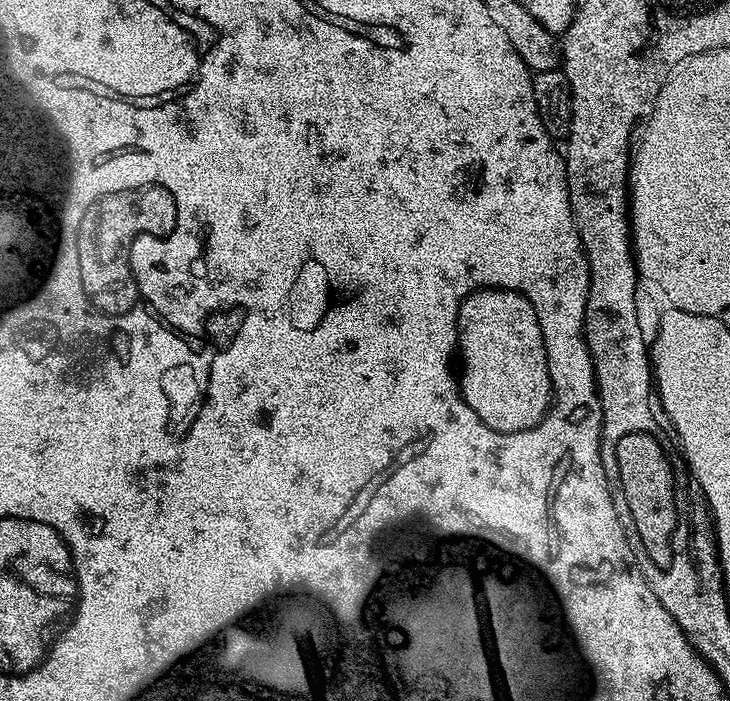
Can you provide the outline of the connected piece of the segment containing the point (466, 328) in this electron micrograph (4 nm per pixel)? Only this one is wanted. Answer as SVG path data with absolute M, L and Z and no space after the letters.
M482 288L475 292L471 292L465 300L460 302L460 316L456 319L456 327L458 329L458 383L460 385L460 393L462 398L470 406L470 410L474 410L474 414L478 418L482 418L482 422L486 422L486 426L490 426L490 430L495 432L511 432L513 434L522 430L530 430L552 407L552 383L550 382L550 370L548 369L548 359L546 358L546 350L548 347L544 345L542 338L542 330L540 329L540 315L534 310L531 300L526 299L522 294L510 292L505 288Z

